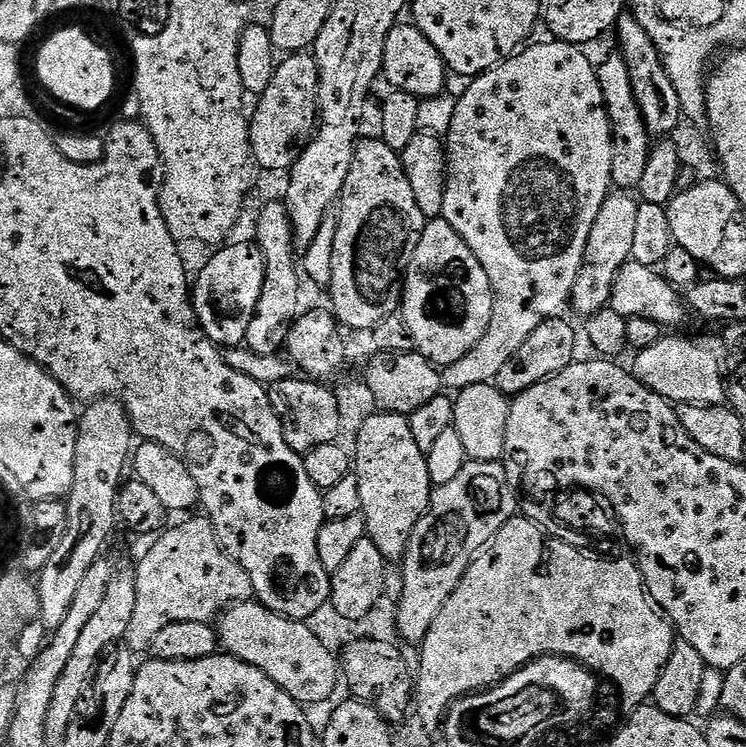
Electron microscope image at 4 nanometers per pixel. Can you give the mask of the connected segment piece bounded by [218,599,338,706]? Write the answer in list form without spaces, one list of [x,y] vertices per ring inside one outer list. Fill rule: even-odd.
[[[255,599],[224,609],[218,620],[218,635],[220,648],[227,655],[250,666],[258,666],[266,678],[278,682],[278,686],[282,686],[282,690],[302,706],[330,699],[336,680],[338,684],[337,653],[326,650],[305,621],[274,614],[274,610],[262,606]]]

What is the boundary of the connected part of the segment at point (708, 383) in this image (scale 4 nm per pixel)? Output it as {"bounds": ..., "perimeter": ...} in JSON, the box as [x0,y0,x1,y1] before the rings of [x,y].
{"bounds":[634,334,726,405],"perimeter":[[[665,334],[650,350],[635,353],[634,375],[651,392],[657,392],[673,405],[714,404],[723,405],[726,400],[726,376],[722,371],[722,356],[712,344],[704,340],[691,340],[688,336]]]}

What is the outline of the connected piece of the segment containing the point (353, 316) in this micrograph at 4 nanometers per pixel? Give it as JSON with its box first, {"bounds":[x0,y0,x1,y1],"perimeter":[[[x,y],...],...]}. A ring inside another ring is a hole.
{"bounds":[331,138,426,330],"perimeter":[[[379,138],[361,139],[356,153],[350,162],[350,174],[346,174],[346,186],[340,192],[338,201],[338,219],[334,238],[333,278],[331,311],[345,329],[365,328],[371,330],[382,322],[382,318],[399,313],[404,295],[404,277],[408,263],[418,250],[418,238],[422,234],[426,219],[418,203],[414,200],[414,191],[406,178],[401,153],[390,150],[386,142]]]}

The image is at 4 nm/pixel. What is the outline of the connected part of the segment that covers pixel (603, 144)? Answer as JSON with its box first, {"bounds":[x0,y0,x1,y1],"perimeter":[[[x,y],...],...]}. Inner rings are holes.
{"bounds":[442,42,613,393],"perimeter":[[[551,42],[552,44],[536,44],[525,47],[523,50],[516,53],[514,56],[508,57],[507,60],[501,60],[496,67],[491,68],[489,72],[484,72],[482,75],[475,77],[471,81],[472,84],[464,93],[459,93],[456,109],[454,110],[454,122],[450,122],[450,130],[446,137],[446,153],[447,153],[447,184],[445,186],[445,204],[442,219],[448,223],[452,229],[459,234],[459,236],[466,242],[466,246],[470,246],[470,250],[478,258],[478,262],[482,262],[482,270],[486,270],[486,278],[490,278],[490,286],[492,287],[492,295],[494,299],[494,310],[490,318],[490,326],[486,330],[486,334],[482,338],[482,342],[478,342],[478,346],[474,346],[474,350],[470,350],[470,354],[466,354],[466,358],[458,358],[458,362],[453,364],[443,365],[442,368],[442,384],[445,389],[451,390],[453,393],[466,390],[470,386],[482,386],[483,384],[490,384],[498,378],[498,370],[502,370],[502,366],[506,361],[517,352],[522,346],[522,342],[526,342],[526,338],[530,338],[530,334],[534,334],[534,330],[538,330],[538,326],[542,326],[542,322],[559,317],[560,312],[572,299],[572,287],[578,278],[580,268],[584,265],[584,255],[586,254],[586,238],[590,238],[590,229],[594,226],[594,218],[598,218],[598,210],[602,210],[602,202],[607,198],[610,189],[613,187],[612,175],[610,174],[610,158],[612,157],[612,131],[610,130],[610,122],[608,115],[604,109],[604,99],[602,98],[602,86],[598,86],[598,78],[596,77],[596,64],[593,61],[588,61],[588,56],[583,47],[574,44],[561,44],[559,42]]]}

